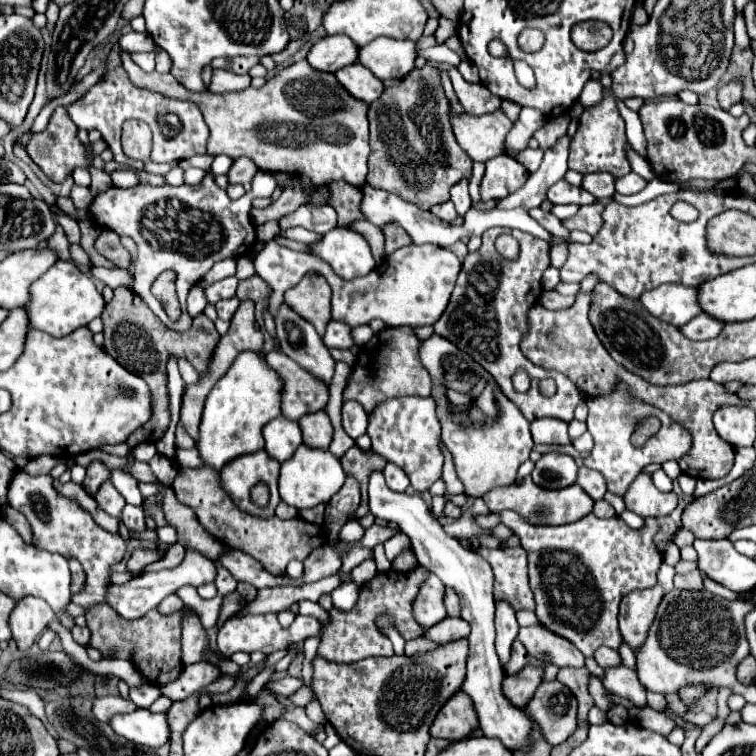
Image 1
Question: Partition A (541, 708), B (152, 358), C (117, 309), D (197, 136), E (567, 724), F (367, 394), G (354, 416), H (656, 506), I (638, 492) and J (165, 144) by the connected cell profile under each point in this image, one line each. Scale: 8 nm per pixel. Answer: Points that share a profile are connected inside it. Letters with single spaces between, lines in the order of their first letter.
A E
B C
D J
F
G
H I

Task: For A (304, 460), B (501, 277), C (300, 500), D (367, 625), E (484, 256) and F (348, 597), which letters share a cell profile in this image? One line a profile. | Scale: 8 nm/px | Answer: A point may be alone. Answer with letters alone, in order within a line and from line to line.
A C
B E
D
F

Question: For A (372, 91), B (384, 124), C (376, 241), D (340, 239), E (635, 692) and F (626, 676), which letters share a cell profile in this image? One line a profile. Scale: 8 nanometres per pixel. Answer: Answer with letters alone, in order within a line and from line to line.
A
B
C
D
E F

